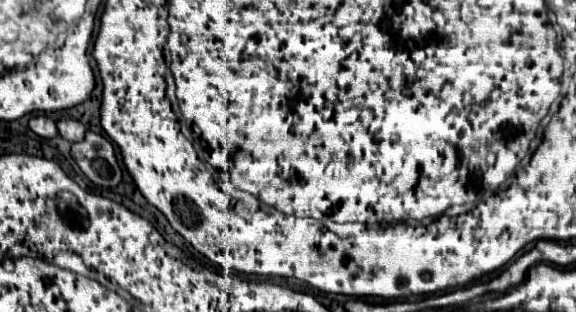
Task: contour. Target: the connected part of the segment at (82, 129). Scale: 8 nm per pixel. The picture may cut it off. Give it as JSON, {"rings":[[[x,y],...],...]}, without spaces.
{"rings":[[[58,120],[58,130],[60,130],[62,138],[66,138],[70,142],[80,142],[86,134],[86,126],[78,120]]]}

